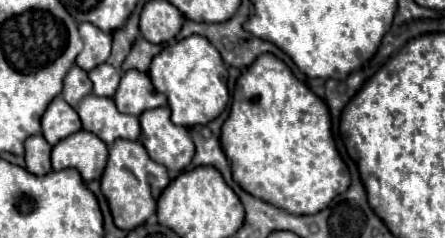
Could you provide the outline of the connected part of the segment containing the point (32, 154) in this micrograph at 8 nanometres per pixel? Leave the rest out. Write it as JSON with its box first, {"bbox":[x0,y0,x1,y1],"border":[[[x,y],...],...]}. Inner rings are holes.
{"bbox":[26,135,52,175],"border":[[[32,135],[30,139],[26,139],[26,169],[34,175],[46,175],[48,171],[52,171],[50,151],[52,147],[42,135]]]}

